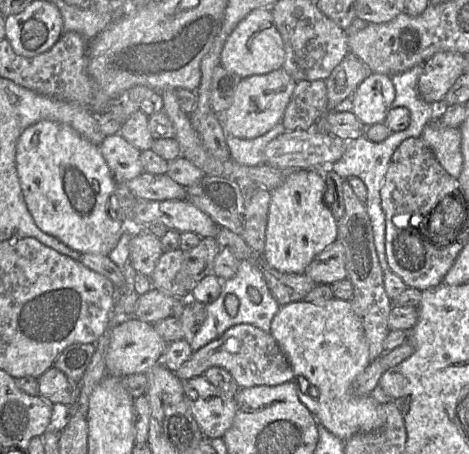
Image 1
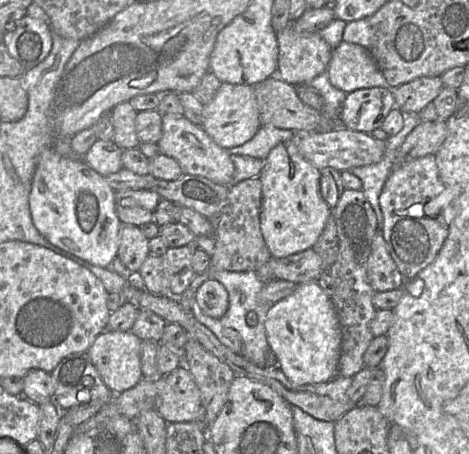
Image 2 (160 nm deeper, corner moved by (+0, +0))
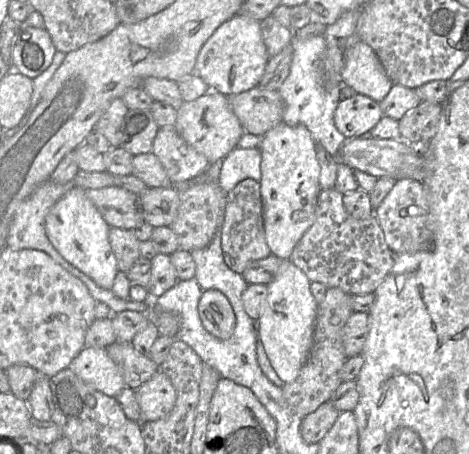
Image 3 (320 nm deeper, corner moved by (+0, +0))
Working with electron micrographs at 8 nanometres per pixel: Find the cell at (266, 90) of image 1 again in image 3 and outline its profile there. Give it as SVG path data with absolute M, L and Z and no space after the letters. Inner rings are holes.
M209 90L195 100L183 101L176 111L177 117L173 128L187 144L204 155L210 163L223 160L245 133L230 106L228 97L216 91Z

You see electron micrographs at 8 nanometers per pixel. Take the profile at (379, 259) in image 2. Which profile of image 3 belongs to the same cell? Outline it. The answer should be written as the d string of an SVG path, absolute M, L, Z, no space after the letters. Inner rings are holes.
M331 188L321 189L315 221L295 245L289 259L311 282L339 288L350 295L366 295L373 293L390 273L394 256L377 218L353 218L343 205L343 194Z

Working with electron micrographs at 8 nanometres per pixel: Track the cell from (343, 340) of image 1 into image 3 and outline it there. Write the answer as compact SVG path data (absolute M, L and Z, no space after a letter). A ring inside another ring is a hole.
M283 259L274 279L267 285L267 297L257 319L257 339L263 344L271 366L283 383L292 382L298 376L312 346L318 303L310 291L310 284L311 281L302 270L295 266L290 259Z

